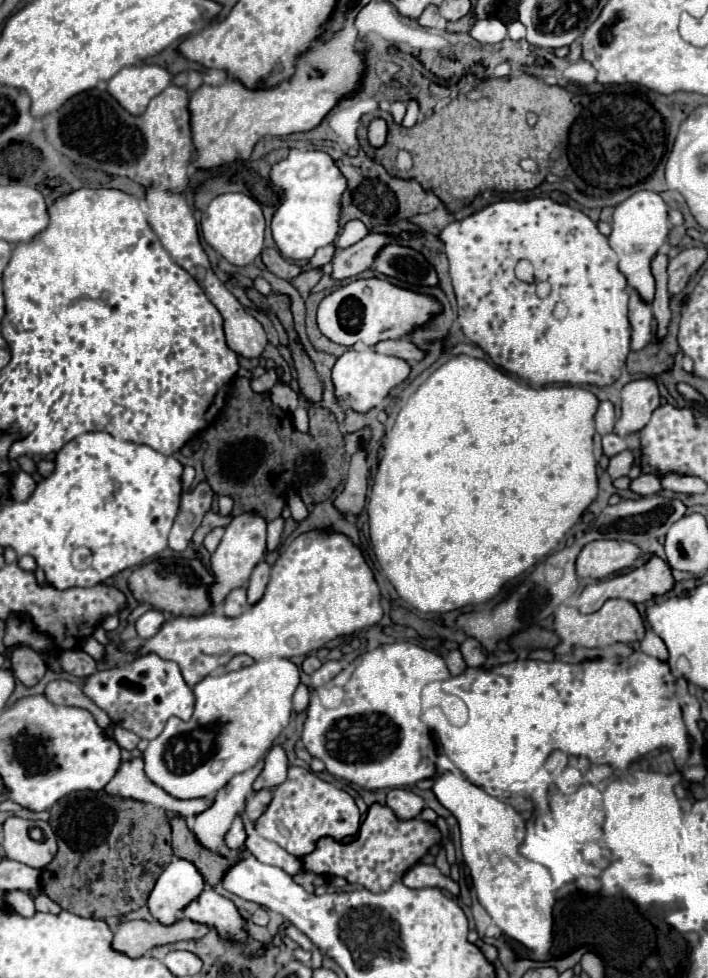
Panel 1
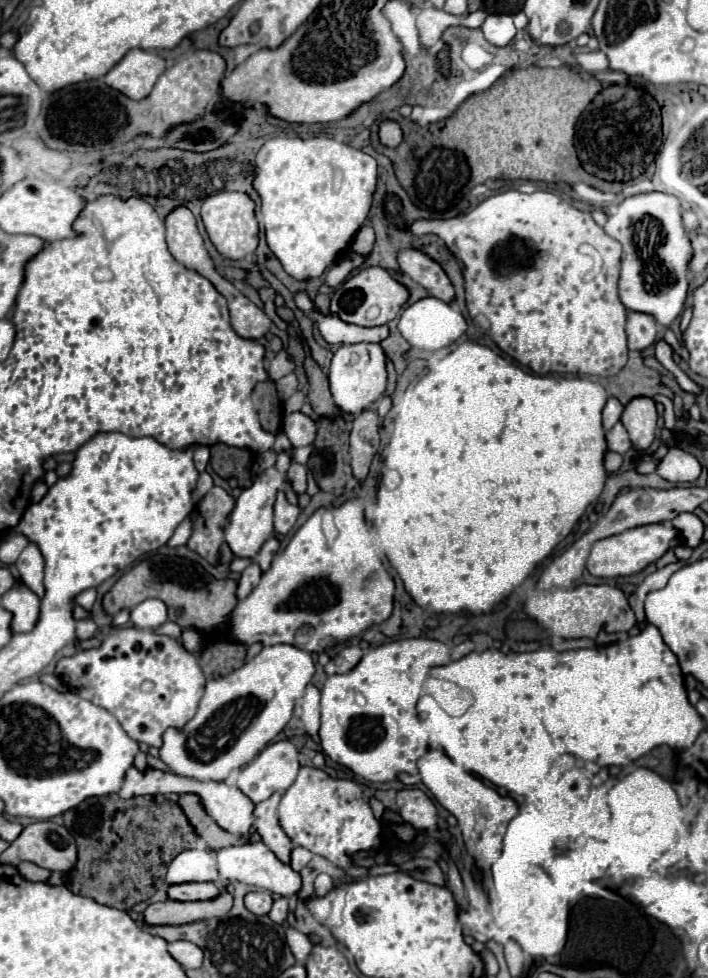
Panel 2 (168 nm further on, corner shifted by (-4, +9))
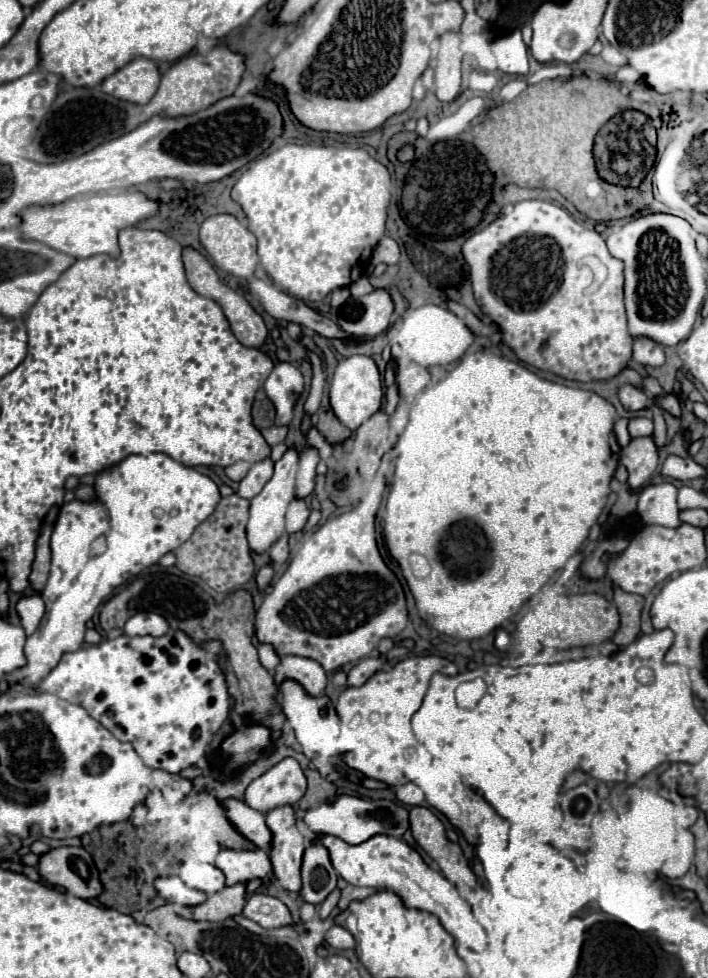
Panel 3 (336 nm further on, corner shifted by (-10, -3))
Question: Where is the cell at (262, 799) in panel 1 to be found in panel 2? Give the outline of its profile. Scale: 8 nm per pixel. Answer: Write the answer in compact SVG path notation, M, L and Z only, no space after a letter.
M273 794L269 800L259 802L255 806L255 828L261 836L261 840L271 848L271 852L283 862L289 864L291 860L291 850L295 848L293 840L289 840L289 836L283 832L283 828L279 826L277 820L277 806L279 806L281 794Z

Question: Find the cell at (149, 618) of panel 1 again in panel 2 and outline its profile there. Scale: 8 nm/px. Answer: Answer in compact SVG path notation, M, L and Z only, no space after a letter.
M143 600L131 610L131 624L137 628L159 628L167 622L167 606L161 600Z

